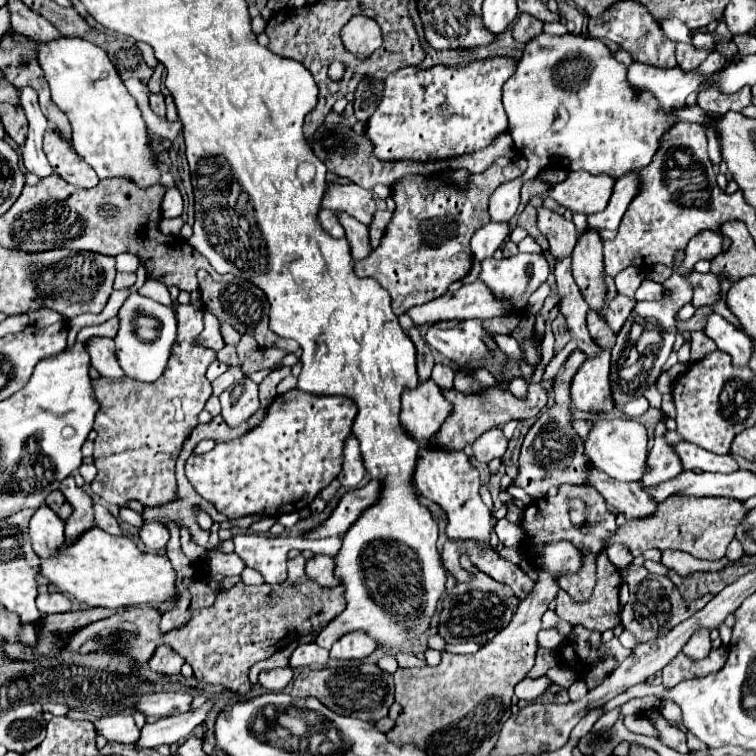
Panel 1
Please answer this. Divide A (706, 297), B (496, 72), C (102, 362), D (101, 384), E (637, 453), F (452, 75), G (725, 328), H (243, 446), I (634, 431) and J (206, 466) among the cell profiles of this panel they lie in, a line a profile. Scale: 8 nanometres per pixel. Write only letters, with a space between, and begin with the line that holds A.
A
B F
C
D
E I
G
H J

